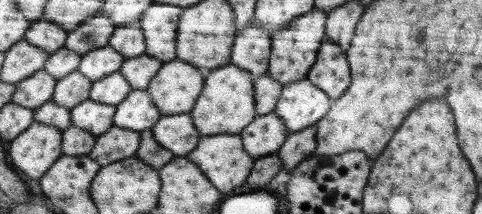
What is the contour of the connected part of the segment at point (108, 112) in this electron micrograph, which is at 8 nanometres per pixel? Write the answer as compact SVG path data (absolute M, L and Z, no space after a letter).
M86 100L70 109L71 124L96 136L104 135L113 127L113 118L117 107L102 104L94 100Z

